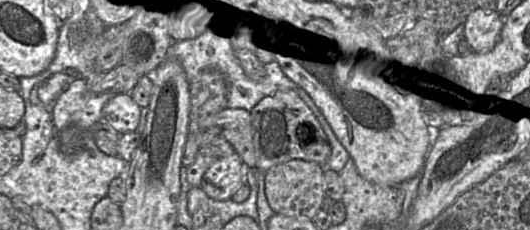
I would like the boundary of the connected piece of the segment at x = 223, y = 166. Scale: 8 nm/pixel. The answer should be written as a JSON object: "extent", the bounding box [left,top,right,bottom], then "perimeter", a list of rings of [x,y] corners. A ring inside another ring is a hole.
{"extent":[200,153,246,200],"perimeter":[[[237,153],[220,157],[205,172],[200,187],[212,199],[230,200],[242,179],[246,178],[246,168]]]}

